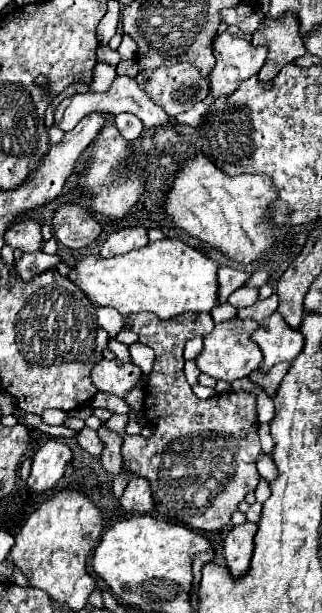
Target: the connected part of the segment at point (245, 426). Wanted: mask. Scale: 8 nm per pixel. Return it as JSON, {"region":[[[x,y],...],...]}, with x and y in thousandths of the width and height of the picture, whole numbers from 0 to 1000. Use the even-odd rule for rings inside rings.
{"region":[[[401,512],[388,519],[388,529],[407,535],[407,542],[432,545],[432,558],[475,568],[481,574],[475,610],[463,610],[463,623],[450,633],[450,662],[444,662],[444,679],[457,682],[457,688],[481,695],[481,711],[441,715],[438,710],[391,710],[379,700],[379,677],[366,675],[351,675],[323,693],[332,700],[363,705],[382,716],[376,741],[388,763],[407,773],[444,777],[469,786],[481,829],[500,842],[550,848],[606,865],[668,868],[717,855],[717,842],[736,832],[736,822],[761,812],[773,799],[792,799],[804,786],[792,750],[811,741],[811,724],[798,715],[804,685],[792,669],[792,649],[761,639],[711,636],[680,646],[661,646],[655,656],[637,656],[599,643],[587,623],[575,620],[575,607],[568,607],[575,558],[606,548],[637,548],[661,542],[668,525],[655,512],[568,512],[562,519],[531,519],[525,525],[500,525],[481,512]]]}

